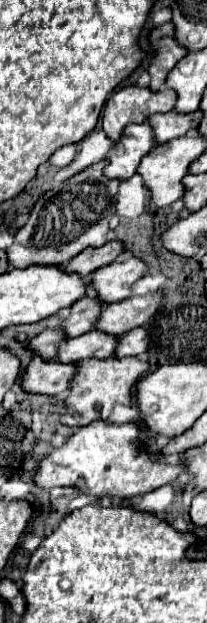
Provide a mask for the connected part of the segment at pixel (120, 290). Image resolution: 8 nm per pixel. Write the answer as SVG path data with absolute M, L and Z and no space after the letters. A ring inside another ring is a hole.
M130 257L124 263L106 265L88 277L88 283L92 285L88 295L100 299L100 303L118 303L130 295L132 285L144 273L146 265L136 257Z

